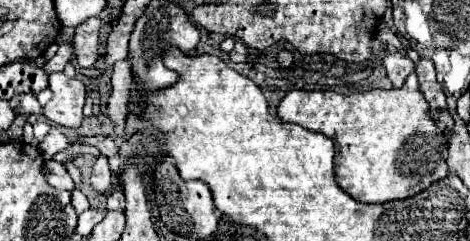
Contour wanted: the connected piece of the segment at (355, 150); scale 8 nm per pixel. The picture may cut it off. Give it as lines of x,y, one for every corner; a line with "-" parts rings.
415,74
407,78
403,88
369,90
351,96
333,90
291,90
279,102
277,116
283,122
321,132
335,142
335,180
357,202
385,204
411,198
447,176
447,138
431,120

